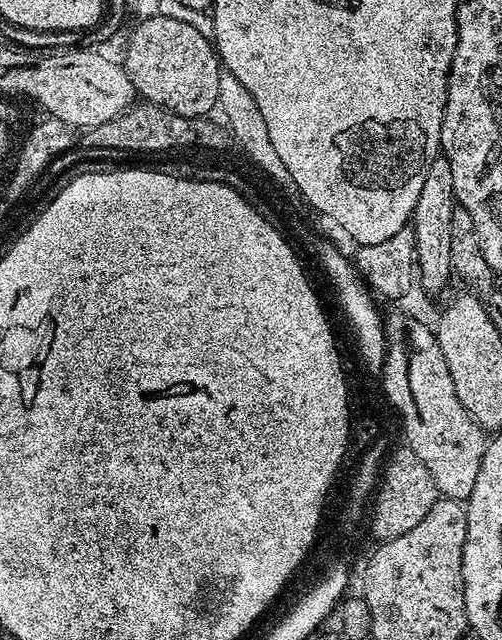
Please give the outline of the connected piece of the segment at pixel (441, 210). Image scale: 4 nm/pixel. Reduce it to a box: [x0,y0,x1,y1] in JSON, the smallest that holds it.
[411,153,456,295]

